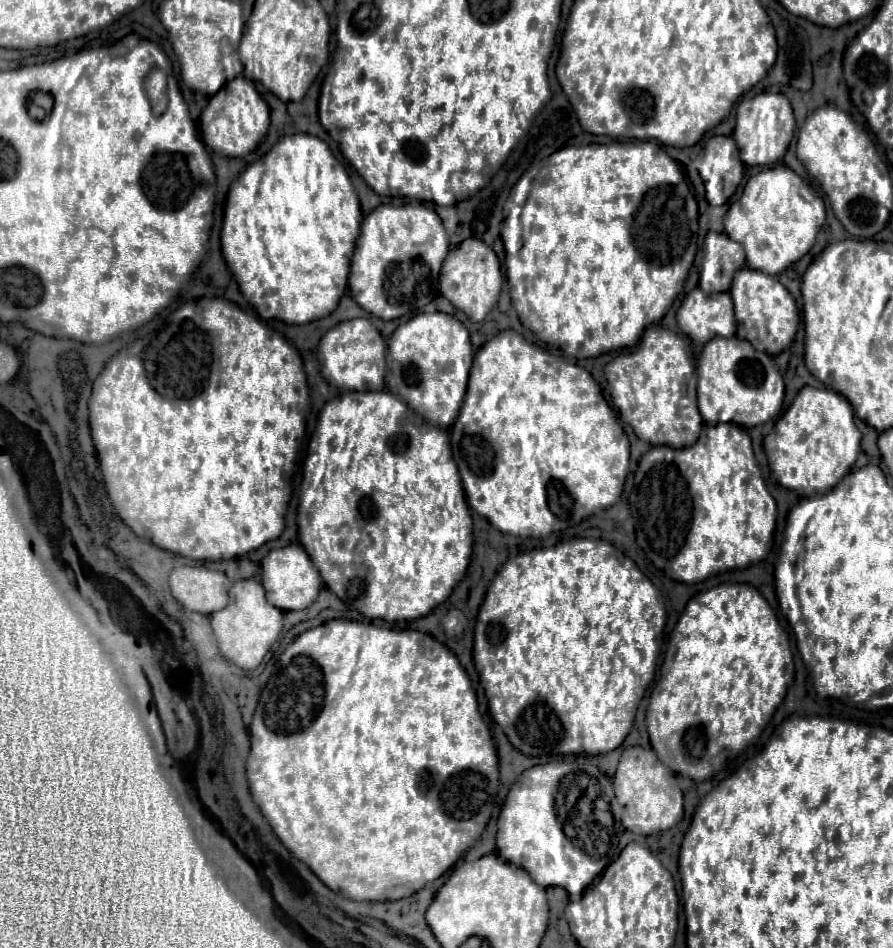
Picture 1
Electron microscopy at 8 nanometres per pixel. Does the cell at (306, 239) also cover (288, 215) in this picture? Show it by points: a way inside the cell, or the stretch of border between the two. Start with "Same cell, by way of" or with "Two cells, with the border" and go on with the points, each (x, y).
Same cell, by way of (292, 229)

